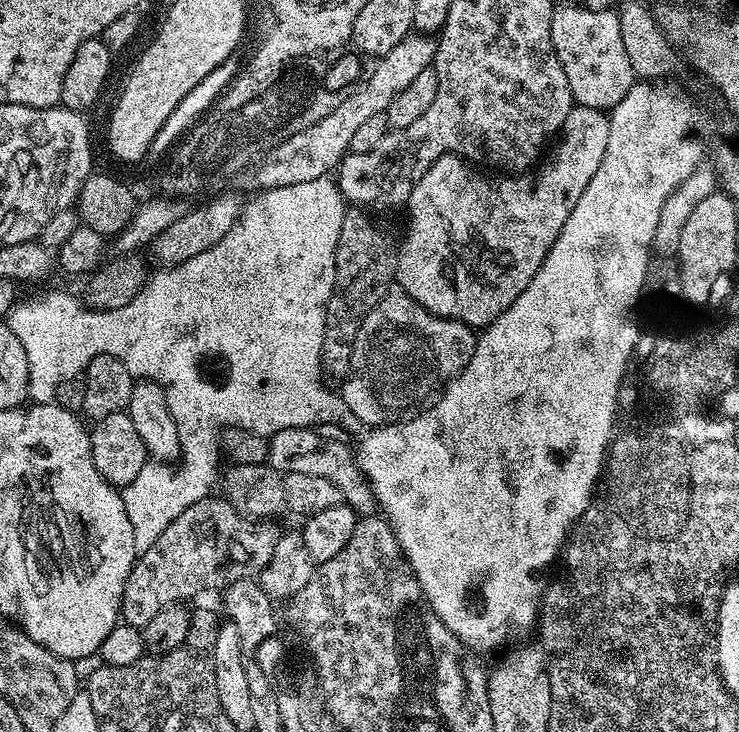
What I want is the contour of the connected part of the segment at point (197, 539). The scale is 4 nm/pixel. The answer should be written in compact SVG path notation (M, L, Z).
M209 494L206 498L194 502L194 506L182 510L182 514L178 514L178 518L174 518L174 522L170 522L166 530L162 530L162 534L154 537L149 543L152 545L137 555L122 590L120 614L123 623L143 627L152 621L158 610L171 604L188 602L191 596L206 591L208 584L227 586L238 580L247 580L255 577L266 566L266 562L270 562L274 546L278 546L281 529L276 529L275 523L261 522L245 515L236 509L231 500L223 495L216 495Z

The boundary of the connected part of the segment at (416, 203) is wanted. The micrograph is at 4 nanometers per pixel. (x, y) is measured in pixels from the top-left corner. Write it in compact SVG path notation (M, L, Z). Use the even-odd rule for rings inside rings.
M576 104L570 114L566 114L558 139L531 174L492 174L488 177L460 156L445 154L438 158L438 162L422 174L408 199L408 229L395 253L395 283L436 316L460 320L473 330L487 328L514 298L518 298L518 294L522 294L522 290L526 290L526 286L530 286L530 278L538 274L538 266L542 266L558 234L562 234L570 210L578 206L582 190L586 190L590 178L598 174L598 166L602 166L606 154L606 141L610 139L608 118L607 111Z

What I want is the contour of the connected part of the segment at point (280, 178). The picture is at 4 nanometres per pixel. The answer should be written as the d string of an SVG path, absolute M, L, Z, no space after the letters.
M409 34L406 38L402 38L402 42L394 46L394 50L390 50L375 61L376 69L370 74L367 73L363 83L351 89L350 98L346 99L343 107L314 122L314 126L306 126L306 130L272 147L271 152L255 165L256 173L253 174L252 180L257 184L257 189L267 190L294 186L298 182L314 182L339 169L341 160L349 153L351 139L357 129L374 114L387 113L390 102L394 102L397 94L417 74L422 74L422 70L433 67L435 59L436 40L431 35Z

